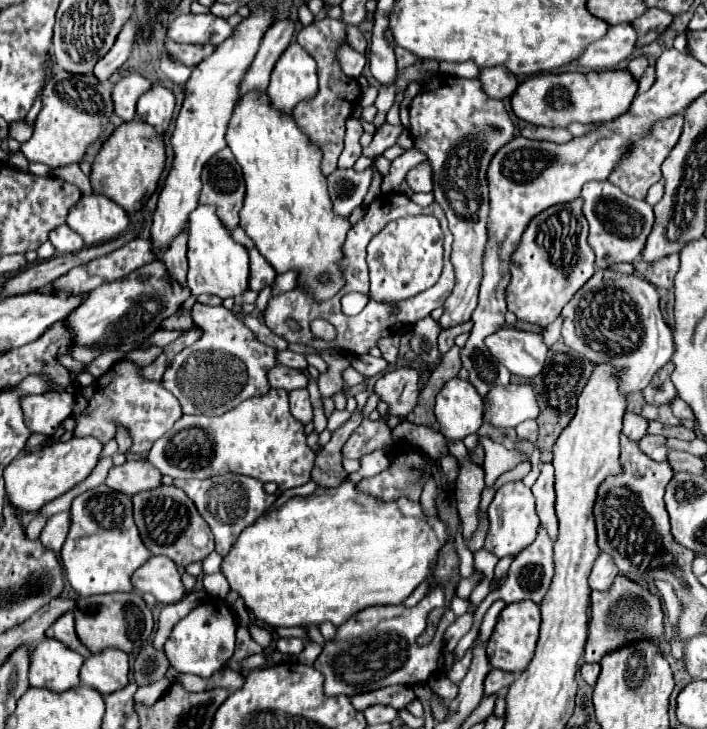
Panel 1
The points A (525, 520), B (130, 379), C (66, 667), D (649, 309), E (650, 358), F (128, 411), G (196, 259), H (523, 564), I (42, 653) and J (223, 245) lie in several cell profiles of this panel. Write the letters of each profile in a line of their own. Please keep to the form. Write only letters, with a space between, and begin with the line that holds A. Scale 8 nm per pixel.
A
B F
C I
D E
G J
H

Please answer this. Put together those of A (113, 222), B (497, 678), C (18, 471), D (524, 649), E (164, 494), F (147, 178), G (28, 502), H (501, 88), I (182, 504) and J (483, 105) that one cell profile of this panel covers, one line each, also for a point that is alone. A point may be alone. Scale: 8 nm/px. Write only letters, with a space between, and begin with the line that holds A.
A
B
C G
D
E I
F
H
J

